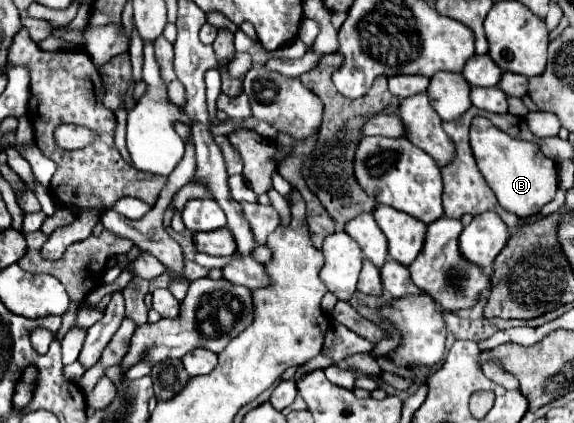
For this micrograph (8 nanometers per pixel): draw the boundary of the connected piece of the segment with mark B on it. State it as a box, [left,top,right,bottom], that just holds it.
[470,117,558,217]

